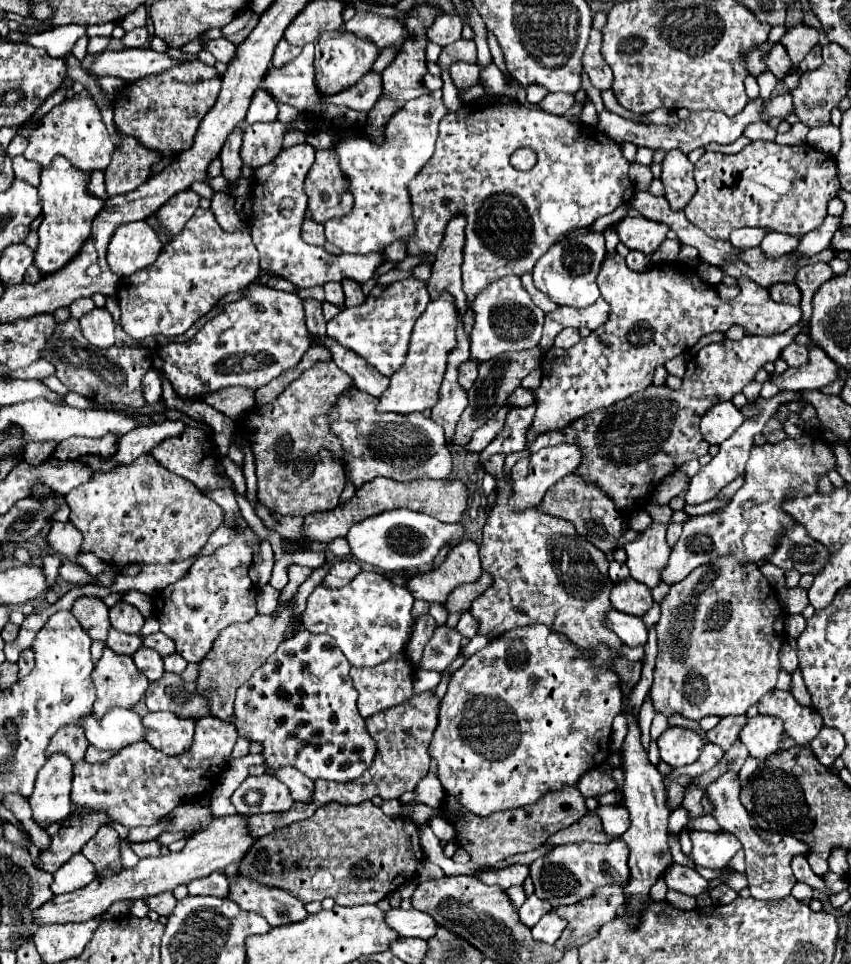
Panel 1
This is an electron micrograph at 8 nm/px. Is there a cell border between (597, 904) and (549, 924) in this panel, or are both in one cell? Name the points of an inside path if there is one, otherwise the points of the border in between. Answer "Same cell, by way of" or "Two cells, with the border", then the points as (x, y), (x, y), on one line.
Two cells, with the border (549, 912), (559, 915), (567, 923), (560, 938), (553, 945)

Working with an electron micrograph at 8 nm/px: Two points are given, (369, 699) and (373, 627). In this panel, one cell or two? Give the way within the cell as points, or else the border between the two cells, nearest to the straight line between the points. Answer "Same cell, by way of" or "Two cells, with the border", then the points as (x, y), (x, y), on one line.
Two cells, with the border (351, 668), (354, 668), (355, 670), (362, 670), (365, 668), (381, 666), (382, 663), (389, 662), (390, 659), (397, 658), (397, 656), (405, 654)

